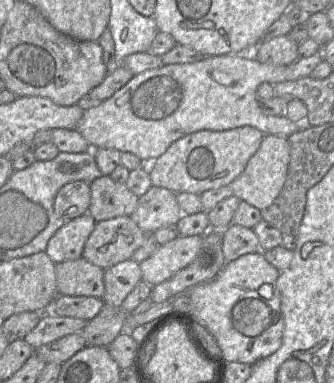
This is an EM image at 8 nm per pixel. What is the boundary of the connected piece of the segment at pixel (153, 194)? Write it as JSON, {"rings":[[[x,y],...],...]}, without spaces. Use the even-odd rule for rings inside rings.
{"rings":[[[151,186],[139,197],[137,208],[131,215],[132,219],[145,233],[153,233],[167,225],[177,224],[183,213],[176,194],[160,186]]]}

